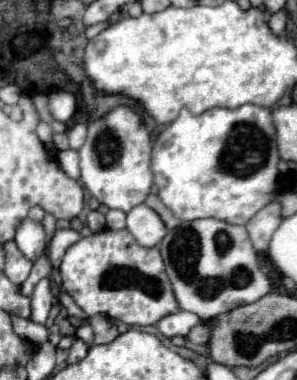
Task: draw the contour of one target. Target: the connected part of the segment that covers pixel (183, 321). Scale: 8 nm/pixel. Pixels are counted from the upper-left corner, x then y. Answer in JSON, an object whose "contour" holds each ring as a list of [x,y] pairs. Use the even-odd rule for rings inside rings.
{"contour":[[[180,311],[180,313],[176,313],[176,315],[168,315],[168,317],[160,319],[158,329],[160,329],[160,333],[162,333],[164,337],[172,339],[172,337],[176,337],[176,335],[188,335],[188,331],[190,331],[196,323],[200,323],[200,317],[198,317],[198,315],[192,315],[192,313],[188,313],[188,311]]]}

